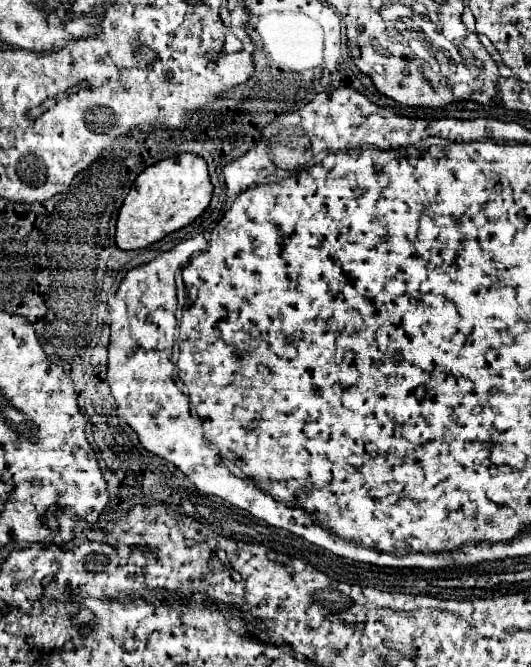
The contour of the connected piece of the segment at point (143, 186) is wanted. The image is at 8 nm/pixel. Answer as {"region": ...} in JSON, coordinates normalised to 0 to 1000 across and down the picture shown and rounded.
{"region":[[[335,231],[279,249],[245,282],[218,336],[218,369],[230,375],[275,372],[320,348],[331,348],[369,330],[395,306],[403,279],[395,273],[392,249],[380,234]]]}

